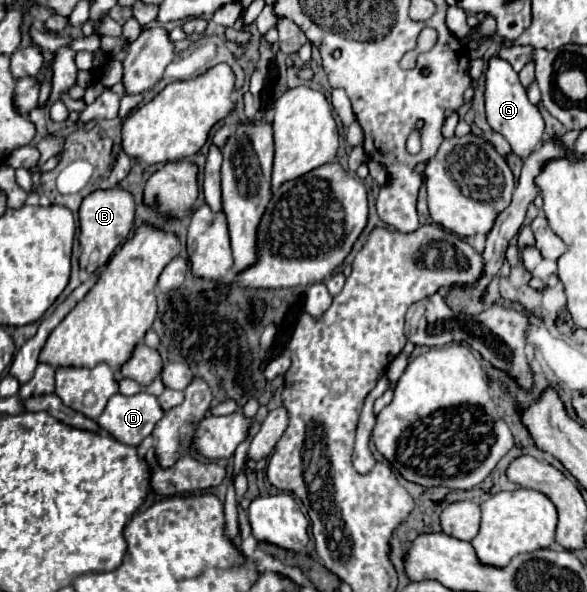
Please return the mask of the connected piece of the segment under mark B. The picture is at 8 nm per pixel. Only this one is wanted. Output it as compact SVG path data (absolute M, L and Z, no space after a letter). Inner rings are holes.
M110 188L96 190L82 200L80 206L80 268L88 274L102 268L114 250L130 236L134 228L134 198L128 190Z

